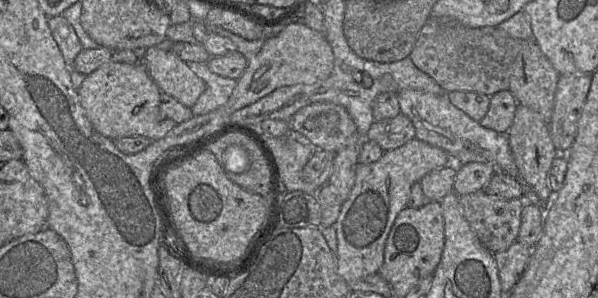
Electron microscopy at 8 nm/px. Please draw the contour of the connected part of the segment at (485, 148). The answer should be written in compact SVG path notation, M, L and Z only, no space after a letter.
M403 90L398 93L400 113L406 115L415 127L415 138L431 146L443 149L451 156L451 165L445 167L459 168L468 163L487 163L494 167L494 172L505 173L516 179L524 189L522 199L533 203L542 210L544 204L540 202L535 192L527 186L520 176L509 145L507 134L501 134L487 129L474 121L463 111L455 107L447 94L434 95L417 90Z

